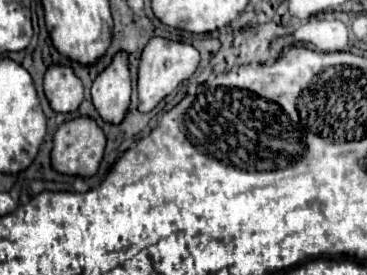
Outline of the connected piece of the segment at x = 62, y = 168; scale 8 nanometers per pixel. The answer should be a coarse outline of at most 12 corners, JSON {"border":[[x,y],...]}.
{"border":[[90,117],[58,127],[50,161],[58,173],[92,177],[104,147]]}

